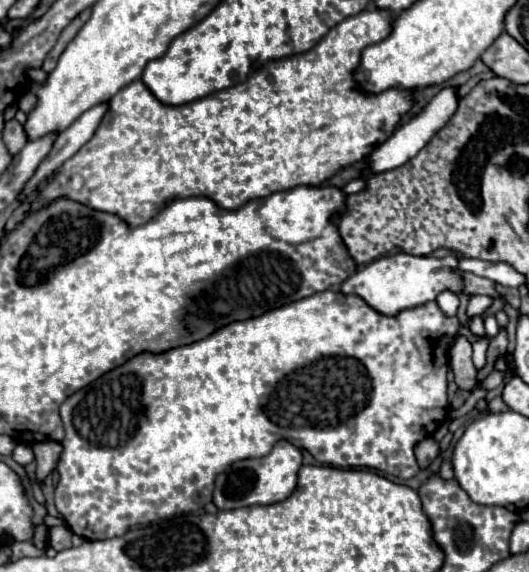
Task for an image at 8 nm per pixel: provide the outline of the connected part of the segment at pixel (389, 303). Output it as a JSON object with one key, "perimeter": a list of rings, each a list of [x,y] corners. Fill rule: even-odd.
{"perimeter":[[[397,252],[391,256],[377,258],[365,266],[361,266],[353,276],[349,276],[341,284],[343,294],[359,294],[369,306],[377,312],[395,316],[399,310],[415,308],[425,302],[435,300],[443,290],[459,294],[463,290],[463,280],[459,278],[457,258],[429,258],[429,256],[411,256],[405,252]]]}

